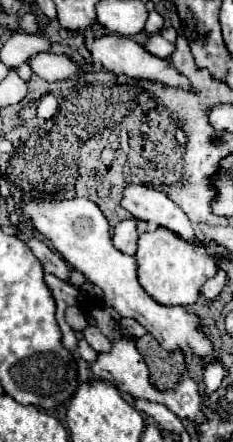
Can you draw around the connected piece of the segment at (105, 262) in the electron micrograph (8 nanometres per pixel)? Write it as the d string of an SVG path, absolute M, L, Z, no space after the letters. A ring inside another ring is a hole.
M23 197L19 203L23 213L31 219L33 227L45 235L53 249L77 271L81 271L87 281L101 287L103 301L111 305L121 317L137 319L159 343L167 347L167 351L185 349L185 345L199 357L213 355L213 343L203 335L199 327L199 319L185 311L185 307L173 307L157 303L137 279L137 261L133 255L121 253L113 241L111 231L105 215L101 209L83 197L75 199L37 199L37 197Z

